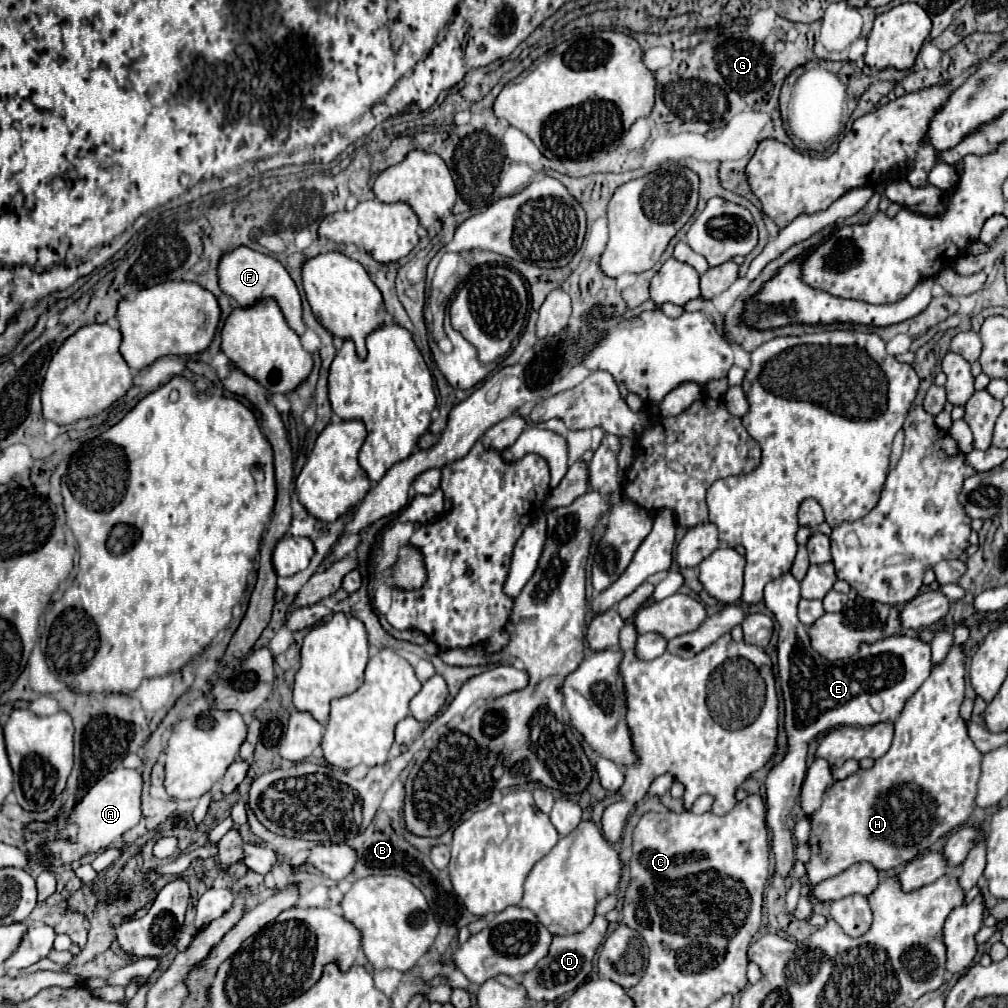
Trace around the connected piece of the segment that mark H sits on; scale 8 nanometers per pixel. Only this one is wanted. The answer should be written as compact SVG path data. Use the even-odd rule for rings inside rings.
M953 644L947 656L933 666L931 676L903 706L899 718L895 720L895 738L889 752L877 758L871 768L859 768L845 780L835 780L825 790L821 808L809 816L811 858L805 868L811 884L831 878L857 862L869 862L877 870L893 870L897 866L905 866L941 836L967 822L975 808L981 752L971 742L965 720L959 716L963 698L965 646Z

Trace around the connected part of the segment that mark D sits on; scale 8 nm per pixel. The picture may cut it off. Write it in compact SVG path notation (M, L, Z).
M595 916L593 922L583 932L567 934L567 936L553 936L549 954L545 958L541 958L533 970L529 970L521 978L517 978L519 984L527 990L527 998L535 1000L535 1002L551 1002L563 994L573 992L579 984L583 984L587 974L591 972L595 952L601 946L601 942L605 940L607 926L609 924L603 916Z

